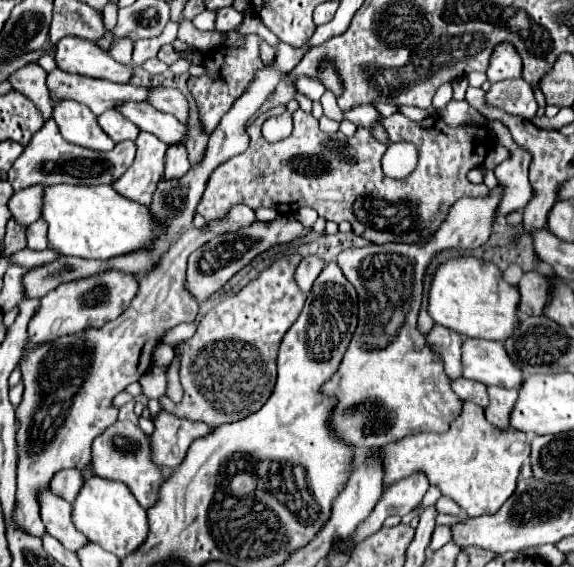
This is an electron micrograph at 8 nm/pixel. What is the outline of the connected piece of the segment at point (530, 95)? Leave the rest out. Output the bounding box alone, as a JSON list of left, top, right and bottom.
[484,78,538,120]

